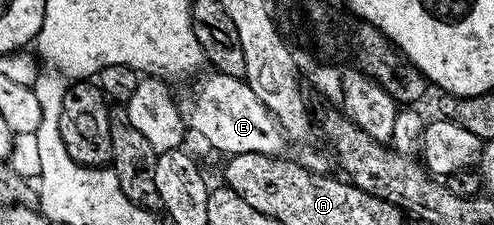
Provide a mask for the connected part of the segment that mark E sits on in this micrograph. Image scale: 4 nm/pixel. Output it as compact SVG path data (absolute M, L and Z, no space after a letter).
M214 72L203 82L198 88L198 93L194 96L194 102L188 110L188 124L191 131L199 132L212 147L218 152L226 152L230 156L236 154L244 154L245 152L255 152L256 154L264 154L265 156L281 157L282 152L288 145L288 137L282 131L280 125L274 121L274 116L266 107L264 102L260 102L260 98L256 98L256 94L252 94L252 90L247 86L245 79L236 76L225 76L223 72Z

